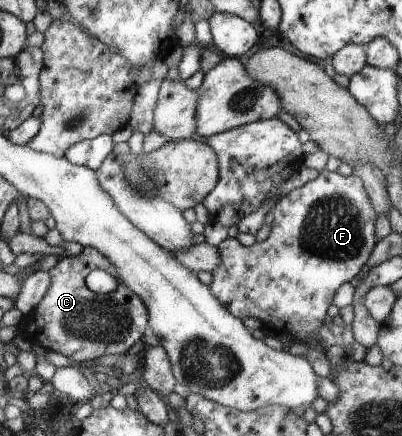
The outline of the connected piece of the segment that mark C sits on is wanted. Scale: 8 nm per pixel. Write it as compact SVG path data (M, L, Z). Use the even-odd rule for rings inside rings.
M84 247L78 256L60 258L48 273L52 277L44 298L26 318L20 320L18 329L26 347L55 351L75 362L100 358L102 354L127 354L126 350L142 338L148 328L148 306L132 288L124 286L118 270L102 252ZM93 270L104 270L118 279L118 288L108 294L92 292L85 279Z

